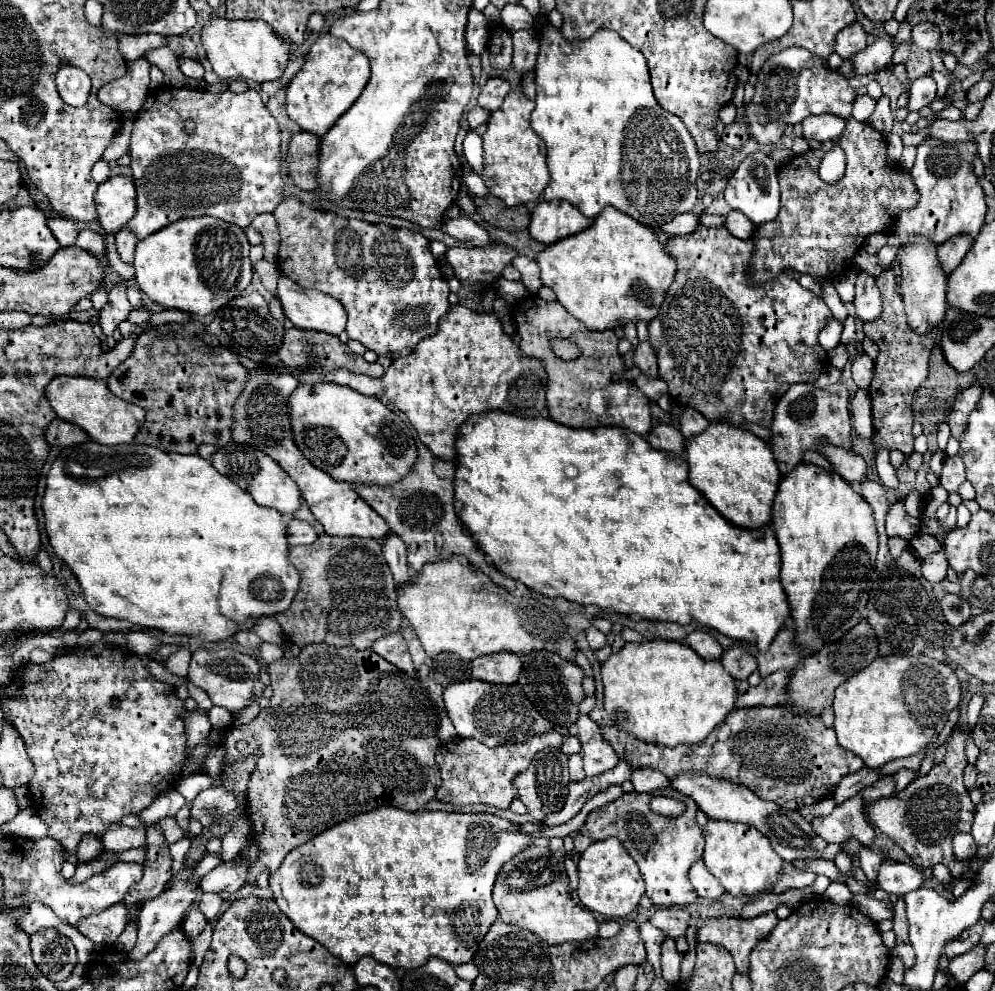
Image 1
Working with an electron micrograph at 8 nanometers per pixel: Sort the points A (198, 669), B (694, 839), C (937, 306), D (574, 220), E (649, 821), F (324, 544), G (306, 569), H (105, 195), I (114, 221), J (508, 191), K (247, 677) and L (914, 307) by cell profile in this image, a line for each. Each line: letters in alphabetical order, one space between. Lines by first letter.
A K
B E
C L
D
F G
H I
J

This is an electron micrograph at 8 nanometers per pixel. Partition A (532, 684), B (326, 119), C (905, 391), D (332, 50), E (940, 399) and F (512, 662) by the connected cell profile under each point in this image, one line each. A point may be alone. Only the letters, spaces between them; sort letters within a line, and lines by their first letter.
A
B D
C
E
F

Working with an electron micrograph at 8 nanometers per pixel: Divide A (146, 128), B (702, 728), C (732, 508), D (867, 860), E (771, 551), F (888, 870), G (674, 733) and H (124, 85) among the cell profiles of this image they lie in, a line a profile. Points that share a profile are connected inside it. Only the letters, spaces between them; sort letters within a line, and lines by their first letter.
A
B G
C
D
E
F
H

